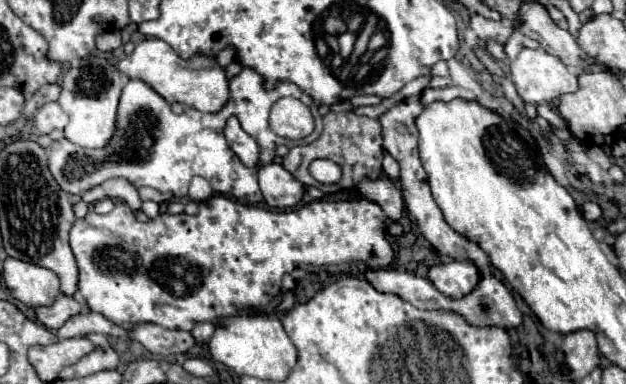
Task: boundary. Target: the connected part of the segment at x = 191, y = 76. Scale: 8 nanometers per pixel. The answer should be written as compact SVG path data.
M147 38L139 42L133 54L117 62L117 68L127 78L137 78L147 82L169 104L181 102L199 112L219 112L219 108L223 108L223 104L227 104L229 100L229 80L225 76L225 70L217 64L215 58L195 54L191 56L191 60L183 60L175 54L175 50L167 42L157 38Z

